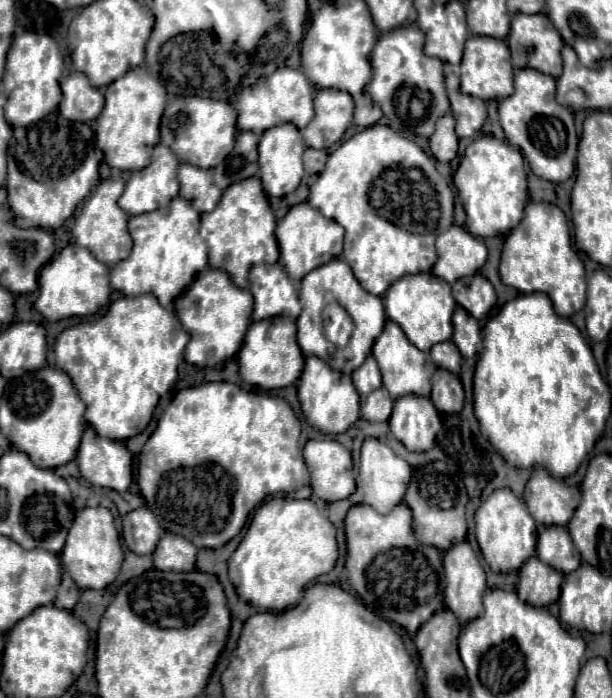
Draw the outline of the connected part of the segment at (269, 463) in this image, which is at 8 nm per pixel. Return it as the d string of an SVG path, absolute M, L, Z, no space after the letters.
M225 381L183 389L173 397L157 429L141 449L137 475L141 495L165 531L193 541L199 549L223 547L243 529L249 513L265 497L293 493L309 483L309 471L299 447L299 433L301 425L295 413L281 397L243 391L239 385Z

